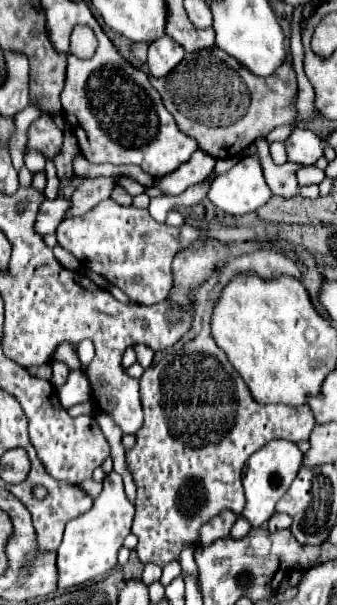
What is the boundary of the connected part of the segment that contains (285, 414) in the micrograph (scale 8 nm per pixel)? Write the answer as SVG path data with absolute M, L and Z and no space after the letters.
M258 248L252 254L230 258L222 266L222 270L216 268L214 274L206 282L202 282L196 290L192 290L192 294L188 296L188 300L194 306L194 316L192 316L192 328L186 332L186 336L182 336L178 344L162 352L156 352L150 368L146 368L144 374L140 376L144 426L136 434L138 438L136 446L126 452L126 460L138 488L132 534L138 536L136 552L142 564L152 562L164 566L172 560L178 560L184 548L188 546L198 548L198 530L202 528L202 524L206 524L206 520L218 516L218 512L222 510L230 510L236 516L242 516L246 498L244 498L240 476L246 460L274 438L286 438L292 442L308 440L316 424L310 408L306 406L290 408L286 404L258 404L252 398L248 386L244 384L242 376L228 362L226 354L214 344L210 336L210 316L212 316L214 302L222 290L222 282L220 282L222 272L224 272L224 284L234 274L240 272L256 272L262 278L272 278L280 274L288 274L294 278L300 276L300 268L292 260L268 248Z

